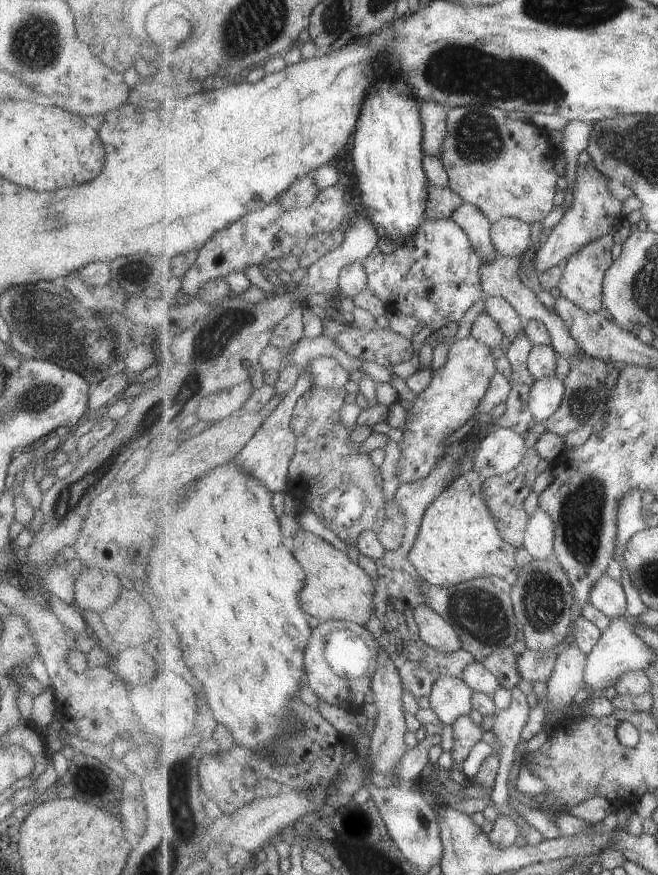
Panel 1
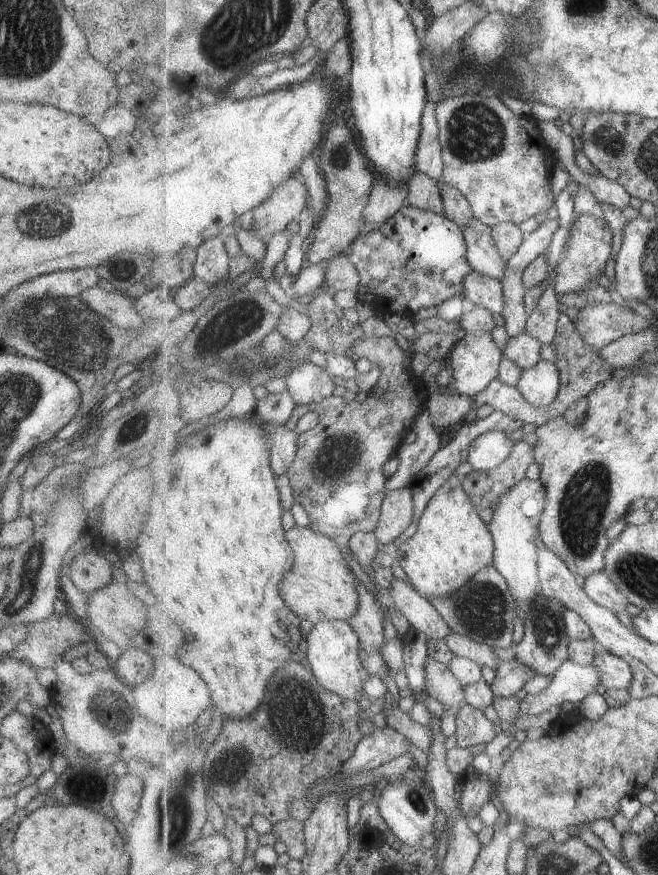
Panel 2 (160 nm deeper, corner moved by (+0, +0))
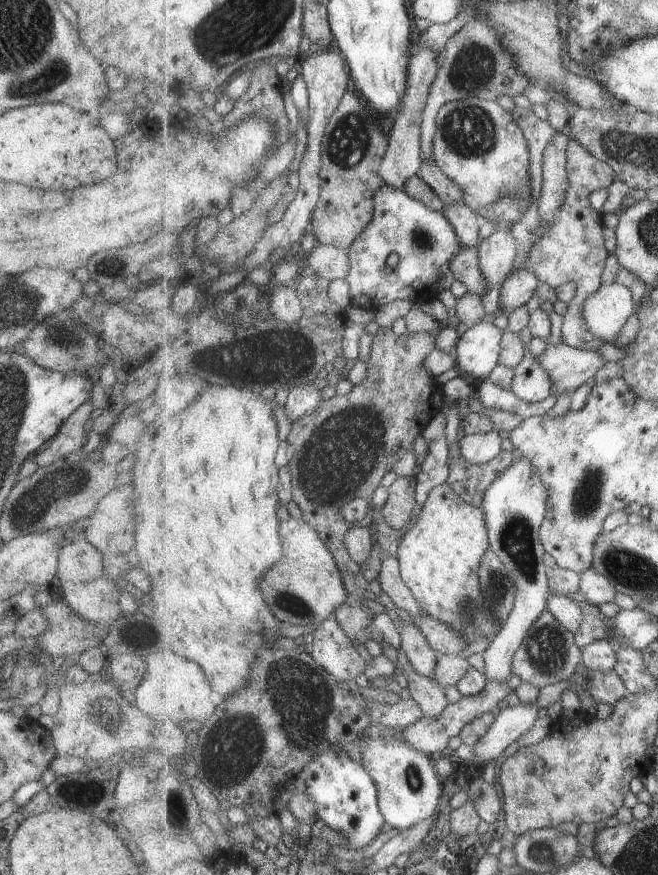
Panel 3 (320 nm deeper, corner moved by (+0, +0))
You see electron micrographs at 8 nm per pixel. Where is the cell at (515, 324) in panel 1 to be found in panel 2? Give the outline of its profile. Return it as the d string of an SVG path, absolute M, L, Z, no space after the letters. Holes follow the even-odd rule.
M471 269L464 278L463 286L470 306L487 307L487 310L493 314L504 313L506 306L503 285L500 280Z

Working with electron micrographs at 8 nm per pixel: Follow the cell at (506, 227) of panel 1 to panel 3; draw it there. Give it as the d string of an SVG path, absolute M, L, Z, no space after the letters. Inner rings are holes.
M497 228L482 240L479 252L480 267L487 282L486 290L489 291L503 283L513 272L517 256L515 236L506 228Z

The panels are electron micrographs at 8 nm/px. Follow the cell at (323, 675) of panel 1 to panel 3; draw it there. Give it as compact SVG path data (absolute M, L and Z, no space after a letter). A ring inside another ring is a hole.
M329 618L317 626L310 645L313 656L342 681L355 680L365 672L367 662L353 646L352 638L337 618Z

